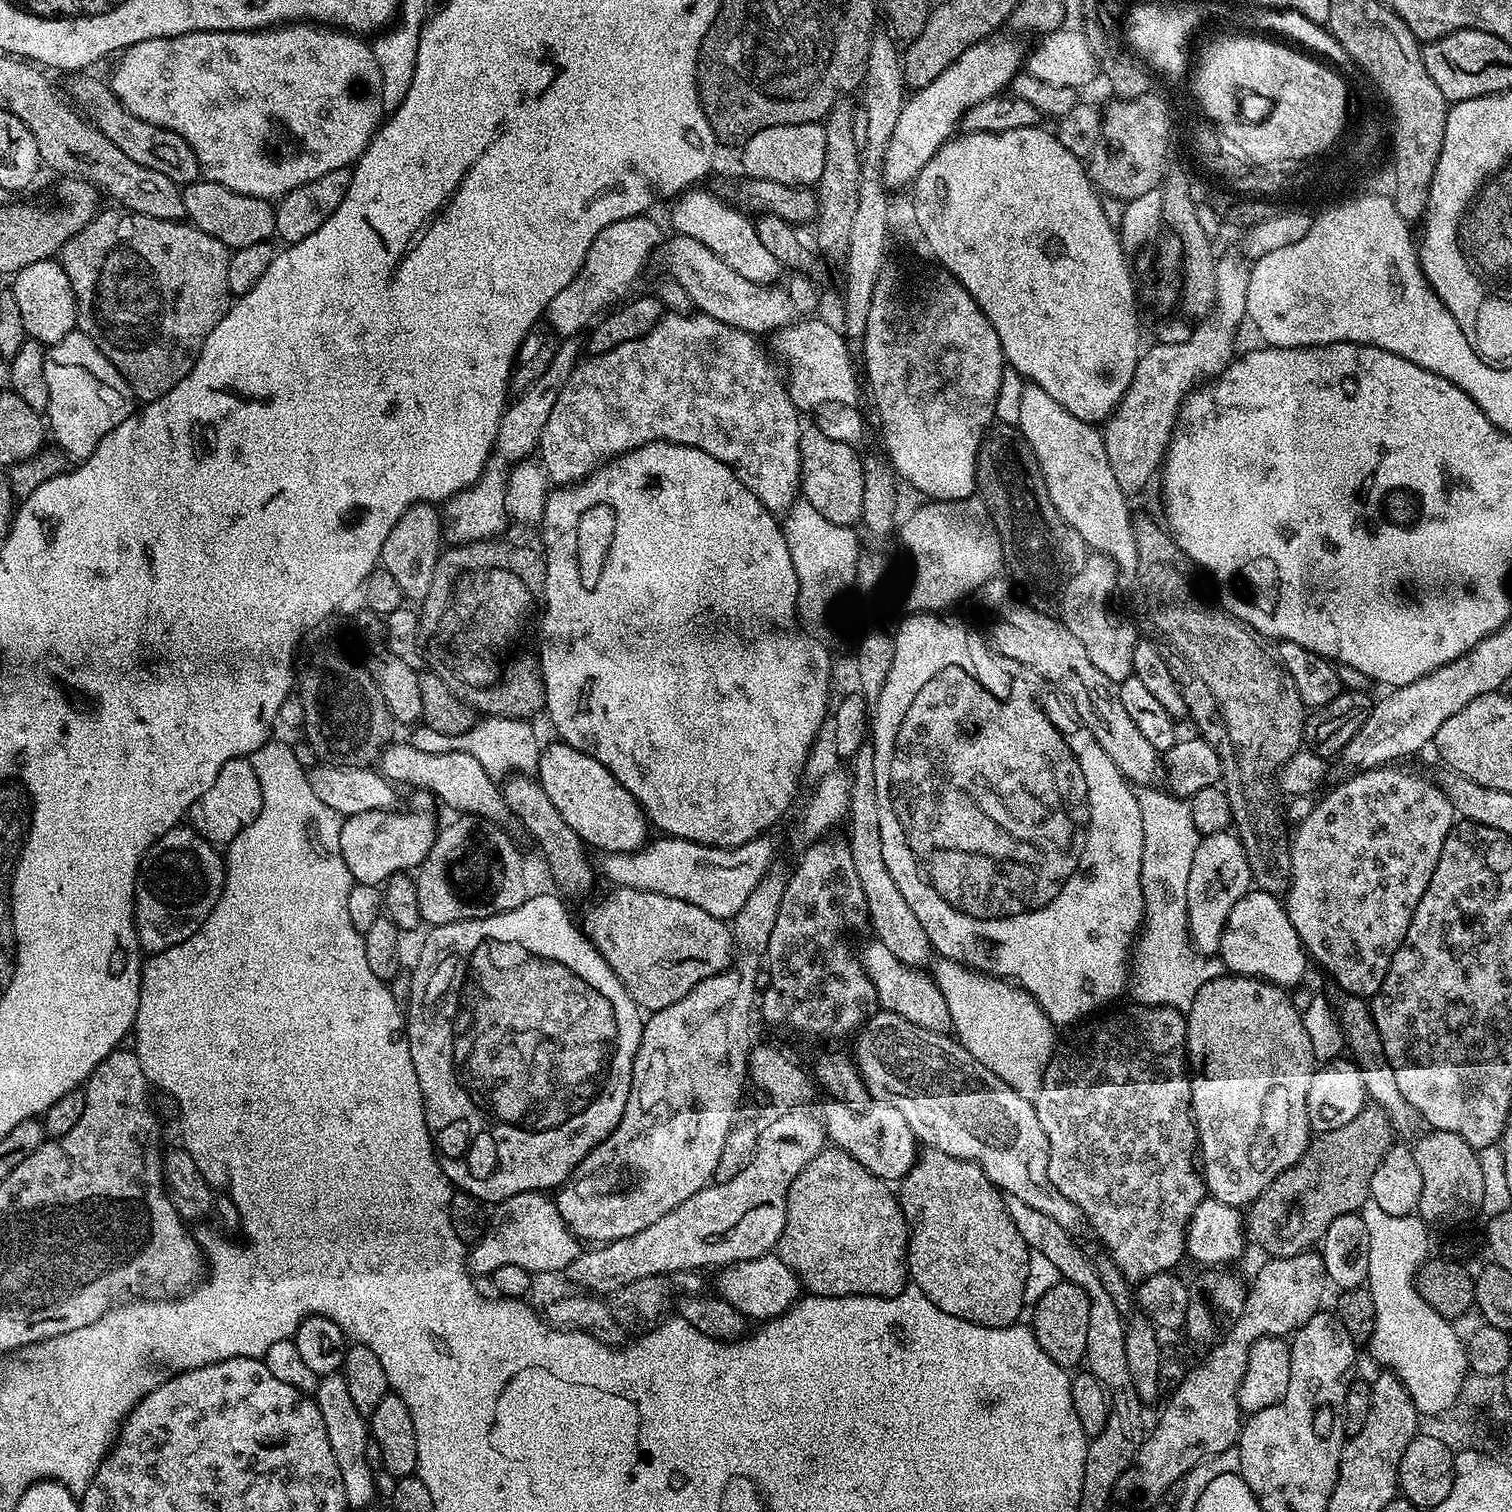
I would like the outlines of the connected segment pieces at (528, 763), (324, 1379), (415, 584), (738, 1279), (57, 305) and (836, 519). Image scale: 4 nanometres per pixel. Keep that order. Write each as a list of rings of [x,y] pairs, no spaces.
[[[501,716],[485,717],[477,721],[466,734],[454,736],[439,734],[438,731],[421,725],[413,729],[414,734],[410,736],[410,742],[427,753],[470,753],[482,763],[482,768],[493,779],[500,780],[510,773],[532,774],[539,769],[542,748],[541,745],[538,746],[536,732],[530,725],[528,720],[504,719]]]
[[[343,1374],[321,1376],[314,1399],[322,1414],[322,1422],[326,1422],[326,1438],[330,1438],[330,1450],[334,1450],[334,1462],[338,1462],[338,1470],[342,1474],[342,1486],[346,1490],[348,1507],[352,1510],[364,1508],[376,1496],[376,1480],[372,1477],[375,1476],[374,1470],[366,1460],[366,1444],[370,1439],[366,1416],[354,1406]]]
[[[432,502],[415,504],[398,518],[398,522],[394,522],[394,530],[390,530],[390,538],[386,538],[386,546],[380,551],[380,564],[390,570],[394,582],[398,582],[409,601],[423,602],[426,590],[430,590],[434,566],[440,561],[441,551],[442,516],[437,505]]]
[[[775,1254],[730,1264],[721,1267],[719,1272],[718,1295],[720,1299],[730,1302],[730,1306],[734,1306],[734,1310],[741,1312],[749,1321],[763,1322],[781,1316],[802,1296],[799,1278],[792,1273],[790,1266],[786,1266],[786,1262],[782,1262],[782,1258]]]
[[[55,259],[34,262],[34,266],[26,266],[15,273],[10,290],[14,298],[18,298],[18,310],[22,314],[22,326],[26,326],[29,337],[39,344],[51,346],[57,344],[66,334],[77,327],[76,295],[72,293],[70,278],[66,278],[66,270]]]
[[[815,426],[805,427],[800,433],[800,492],[803,499],[810,502],[810,506],[814,506],[814,510],[818,510],[818,514],[822,514],[822,518],[826,518],[830,522],[840,525],[855,525],[860,520],[862,514],[862,490],[864,489],[864,460],[862,456],[856,453],[857,449],[846,442],[834,442],[834,438],[826,438],[826,434],[822,434],[822,430]]]

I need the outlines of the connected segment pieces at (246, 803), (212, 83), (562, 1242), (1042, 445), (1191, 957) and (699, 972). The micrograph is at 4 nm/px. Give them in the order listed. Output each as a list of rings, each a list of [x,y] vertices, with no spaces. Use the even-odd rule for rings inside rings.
[[[247,757],[228,759],[222,766],[214,785],[195,803],[189,812],[193,828],[200,836],[217,846],[227,845],[261,812],[261,786]]]
[[[289,22],[283,26],[273,26],[254,32],[187,32],[181,36],[150,38],[131,44],[129,48],[119,53],[117,60],[120,61],[112,72],[110,87],[112,93],[122,102],[122,106],[126,106],[130,114],[154,126],[175,130],[179,136],[186,138],[186,142],[190,142],[190,150],[194,150],[198,158],[201,173],[207,179],[218,182],[238,194],[250,194],[254,198],[276,202],[290,190],[306,182],[314,182],[314,178],[322,178],[322,174],[330,174],[330,170],[355,165],[366,150],[366,146],[372,141],[372,136],[382,120],[380,71],[372,53],[372,45],[367,39],[336,26]]]
[[[544,1192],[514,1194],[510,1198],[499,1201],[493,1208],[496,1209],[493,1212],[491,1209],[484,1233],[475,1244],[471,1245],[468,1252],[468,1271],[472,1273],[473,1277],[487,1277],[494,1270],[498,1270],[498,1266],[522,1266],[522,1270],[533,1274],[539,1274],[539,1272],[563,1273],[570,1266],[570,1262],[574,1262],[574,1258],[578,1258],[578,1254],[582,1251],[581,1241],[577,1240],[576,1235],[568,1229],[562,1214],[558,1214],[556,1201],[551,1195]]]
[[[1025,383],[1020,392],[1020,405],[1016,408],[1018,427],[1026,442],[1038,458],[1050,502],[1054,502],[1056,513],[1071,531],[1077,532],[1092,552],[1101,552],[1116,563],[1121,577],[1135,577],[1138,566],[1138,550],[1134,542],[1132,519],[1126,494],[1110,470],[1106,458],[1104,437],[1093,425],[1074,418],[1046,390],[1037,384]]]
[[[1140,786],[1134,792],[1142,816],[1140,886],[1144,899],[1144,922],[1130,960],[1130,996],[1132,992],[1136,1004],[1187,1010],[1198,990],[1218,975],[1217,969],[1204,965],[1207,964],[1205,957],[1193,948],[1188,938],[1186,882],[1201,835],[1194,826],[1194,818],[1190,818],[1188,800],[1158,789],[1156,786]]]
[[[613,887],[608,891],[612,892],[606,893],[601,900],[594,901],[585,910],[584,924],[582,920],[582,931],[588,937],[590,943],[602,954],[602,958],[606,958],[610,970],[614,970],[614,974],[622,982],[622,986],[630,994],[630,998],[636,1003],[637,1008],[643,1010],[645,1013],[651,1014],[662,1010],[666,1006],[674,1006],[674,1002],[678,1002],[678,998],[686,998],[686,994],[690,994],[690,990],[694,990],[694,986],[698,986],[698,982],[702,982],[706,978],[710,978],[714,974],[726,970],[732,964],[734,945],[732,943],[731,927],[725,921],[719,920],[714,914],[706,914],[706,910],[698,910],[698,906],[694,906],[690,902],[682,902],[678,898],[670,898],[666,894],[654,894],[646,890],[617,887]]]

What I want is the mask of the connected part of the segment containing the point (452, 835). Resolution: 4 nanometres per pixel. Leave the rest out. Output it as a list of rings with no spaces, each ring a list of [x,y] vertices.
[[[461,815],[437,831],[433,845],[418,867],[414,879],[418,890],[418,910],[425,925],[452,924],[455,920],[481,920],[522,906],[530,895],[524,877],[524,860],[516,844],[491,820],[479,816]]]

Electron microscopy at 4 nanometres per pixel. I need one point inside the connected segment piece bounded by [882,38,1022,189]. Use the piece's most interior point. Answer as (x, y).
(929, 115)

